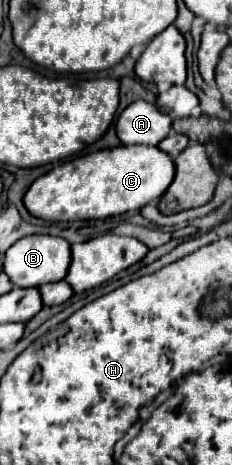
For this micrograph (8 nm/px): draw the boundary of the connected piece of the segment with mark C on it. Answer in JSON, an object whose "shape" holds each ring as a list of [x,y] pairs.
{"shape":[[[119,145],[81,155],[53,167],[49,173],[31,183],[23,197],[23,203],[31,215],[47,221],[103,219],[159,201],[159,197],[171,185],[173,177],[173,159],[159,147]]]}

